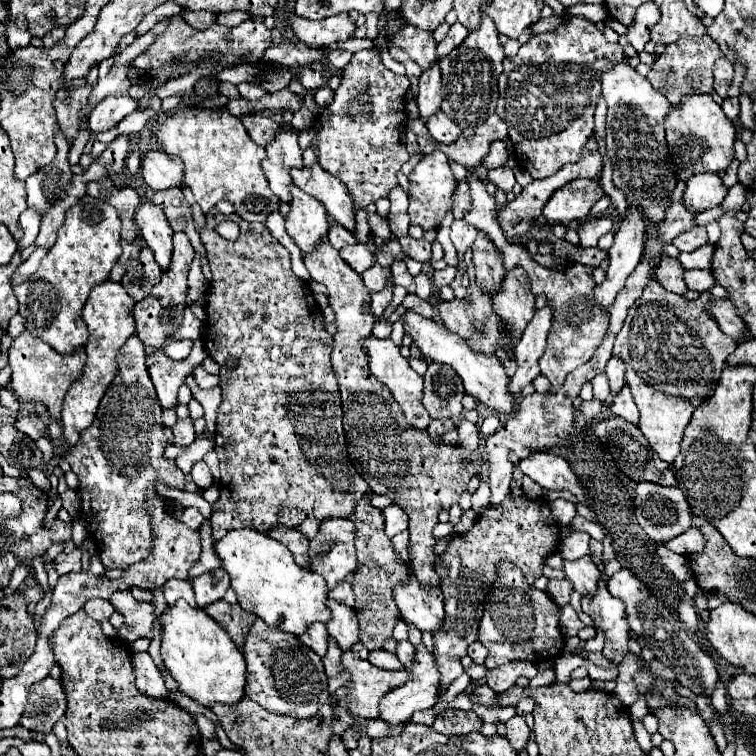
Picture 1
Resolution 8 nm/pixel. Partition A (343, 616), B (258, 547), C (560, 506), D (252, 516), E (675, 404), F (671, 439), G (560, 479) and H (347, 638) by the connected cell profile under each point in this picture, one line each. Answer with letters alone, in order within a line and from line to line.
A H
B
C
D
E F
G

